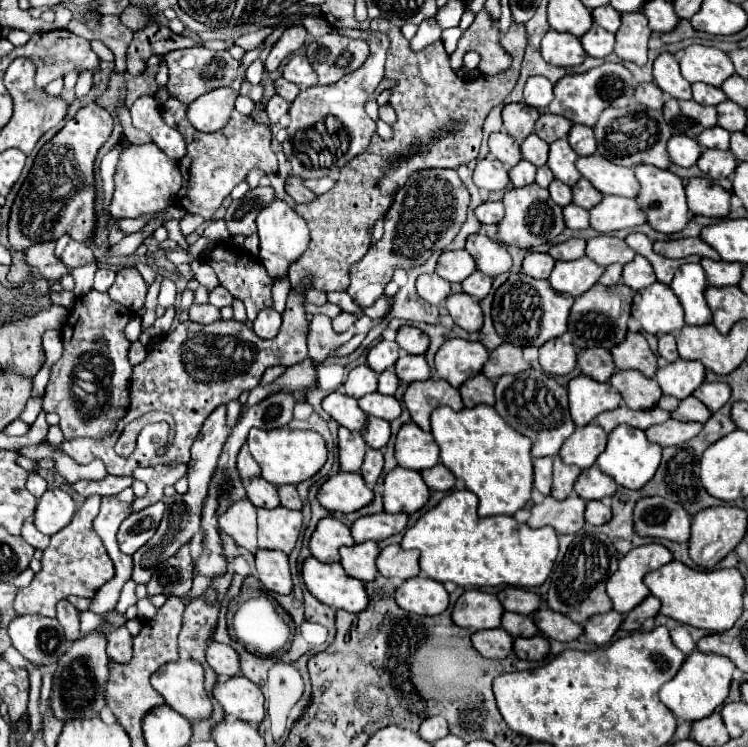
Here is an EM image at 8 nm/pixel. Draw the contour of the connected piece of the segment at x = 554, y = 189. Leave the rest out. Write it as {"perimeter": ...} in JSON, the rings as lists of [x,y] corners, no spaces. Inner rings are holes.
{"perimeter":[[[557,179],[549,185],[549,193],[551,193],[551,199],[553,199],[557,205],[561,205],[561,207],[565,207],[567,203],[571,203],[571,199],[573,199],[571,187],[569,187],[569,185],[563,185],[563,183],[557,181]]]}

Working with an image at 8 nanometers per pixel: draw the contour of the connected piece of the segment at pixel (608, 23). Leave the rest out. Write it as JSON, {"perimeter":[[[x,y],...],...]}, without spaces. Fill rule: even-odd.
{"perimeter":[[[611,5],[597,7],[597,9],[593,11],[593,21],[595,21],[599,27],[603,27],[603,29],[607,29],[607,31],[611,31],[611,33],[615,33],[615,31],[621,27],[621,15],[619,15]]]}

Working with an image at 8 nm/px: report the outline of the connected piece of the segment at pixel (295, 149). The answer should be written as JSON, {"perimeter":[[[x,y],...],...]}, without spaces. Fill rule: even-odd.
{"perimeter":[[[371,29],[357,31],[355,37],[365,37],[371,47],[371,55],[367,57],[363,67],[357,69],[355,73],[349,73],[339,83],[317,85],[301,91],[297,99],[291,103],[289,109],[291,125],[287,127],[289,137],[283,143],[283,153],[287,155],[293,167],[293,175],[299,175],[303,179],[337,175],[343,165],[347,165],[353,157],[357,157],[367,149],[371,135],[377,129],[375,121],[365,113],[365,101],[383,79],[389,39],[383,33]]]}

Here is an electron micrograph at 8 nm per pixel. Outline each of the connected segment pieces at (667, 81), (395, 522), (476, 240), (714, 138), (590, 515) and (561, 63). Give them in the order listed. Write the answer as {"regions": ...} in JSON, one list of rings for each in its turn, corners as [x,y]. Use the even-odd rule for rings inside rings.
{"regions":[[[[661,53],[653,63],[655,85],[673,99],[691,99],[691,85],[683,79],[675,55]]],[[[407,513],[367,515],[367,517],[361,517],[353,523],[351,533],[353,533],[353,539],[357,543],[369,541],[369,539],[371,541],[383,541],[395,533],[401,533],[407,527],[407,521],[409,521]]],[[[483,233],[471,235],[467,239],[467,251],[475,259],[477,269],[489,277],[497,277],[511,269],[511,255],[507,249]]],[[[711,127],[711,129],[705,129],[697,137],[697,141],[705,149],[729,149],[729,137],[731,137],[729,131],[721,129],[721,127]]],[[[589,501],[585,509],[585,521],[591,525],[605,525],[611,521],[611,507],[607,501]]],[[[549,31],[541,41],[543,57],[557,67],[577,67],[583,63],[585,51],[577,37],[569,33]]]]}

